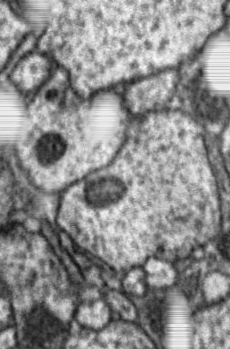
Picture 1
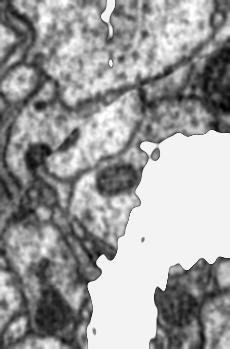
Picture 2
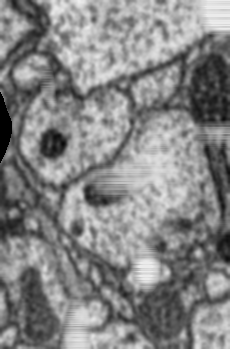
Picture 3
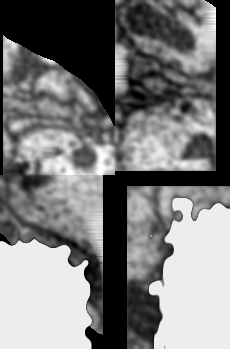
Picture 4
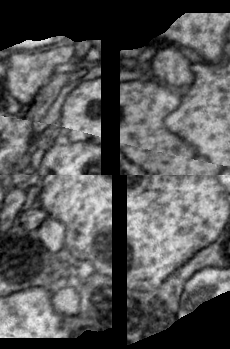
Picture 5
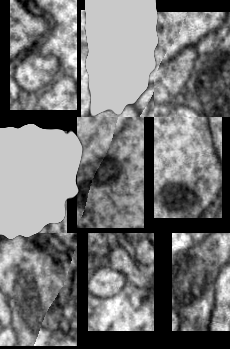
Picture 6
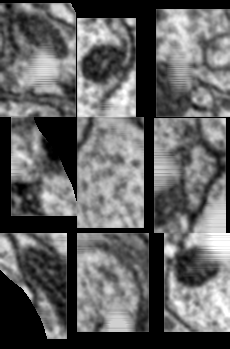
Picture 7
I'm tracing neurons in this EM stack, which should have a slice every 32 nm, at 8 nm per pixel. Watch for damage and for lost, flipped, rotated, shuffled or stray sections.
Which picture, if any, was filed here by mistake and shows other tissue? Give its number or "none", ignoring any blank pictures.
none

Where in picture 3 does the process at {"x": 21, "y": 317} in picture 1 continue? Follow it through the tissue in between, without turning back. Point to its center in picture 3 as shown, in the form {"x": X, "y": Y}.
{"x": 25, "y": 262}

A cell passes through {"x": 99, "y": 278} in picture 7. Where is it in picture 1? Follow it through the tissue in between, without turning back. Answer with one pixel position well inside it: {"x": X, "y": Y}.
{"x": 61, "y": 138}

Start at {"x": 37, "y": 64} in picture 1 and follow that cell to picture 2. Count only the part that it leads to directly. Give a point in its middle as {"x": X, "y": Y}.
{"x": 18, "y": 84}

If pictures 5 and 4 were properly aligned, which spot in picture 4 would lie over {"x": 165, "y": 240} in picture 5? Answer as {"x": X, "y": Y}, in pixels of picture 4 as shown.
{"x": 67, "y": 210}

